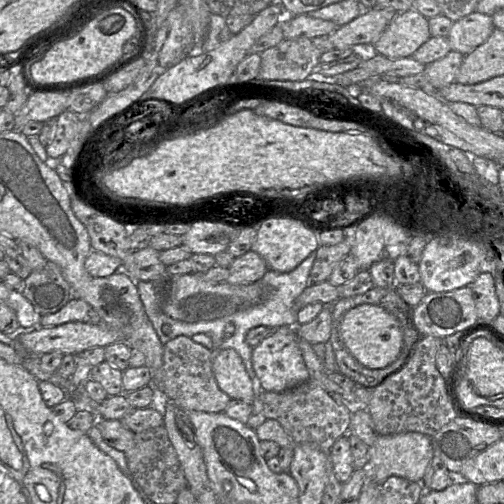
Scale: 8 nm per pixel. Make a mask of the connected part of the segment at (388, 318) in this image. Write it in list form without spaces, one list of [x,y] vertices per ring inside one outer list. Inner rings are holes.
[[[361,304],[350,309],[342,319],[340,332],[351,355],[370,369],[382,369],[393,363],[403,346],[399,322],[380,305]]]

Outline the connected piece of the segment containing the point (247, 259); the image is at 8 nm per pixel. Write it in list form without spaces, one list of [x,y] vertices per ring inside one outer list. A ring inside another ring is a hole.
[[[252,250],[235,258],[228,269],[227,283],[232,285],[248,285],[259,281],[269,270],[260,255]]]

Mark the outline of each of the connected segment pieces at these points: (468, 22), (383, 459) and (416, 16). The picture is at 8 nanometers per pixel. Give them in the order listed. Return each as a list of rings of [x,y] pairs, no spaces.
[[[474,11],[453,22],[448,35],[451,49],[467,55],[483,44],[494,29],[489,15]]]
[[[419,432],[379,435],[369,447],[366,470],[368,481],[382,485],[390,476],[399,476],[413,482],[421,482],[427,466],[434,456],[431,437]]]
[[[415,9],[396,12],[370,50],[389,58],[411,57],[431,37],[428,22]]]

